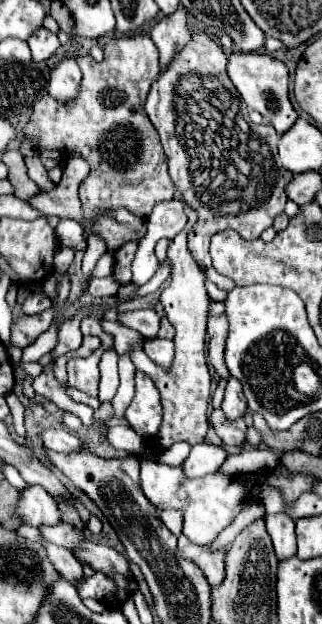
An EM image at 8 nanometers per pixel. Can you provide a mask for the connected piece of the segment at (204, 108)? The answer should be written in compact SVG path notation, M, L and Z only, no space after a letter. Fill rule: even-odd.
M193 33L191 41L175 53L171 65L161 69L159 77L151 85L145 111L161 135L161 143L169 159L171 181L181 191L183 201L197 213L197 223L189 231L189 251L209 281L213 281L223 291L231 291L235 283L229 277L219 275L211 265L209 239L221 229L235 229L243 233L245 239L257 239L267 227L273 225L273 219L283 213L287 203L285 185L293 173L285 171L279 163L279 133L273 129L273 125L255 125L249 119L247 105L237 93L235 85L229 81L225 67L227 55L223 47L215 43L207 33Z

